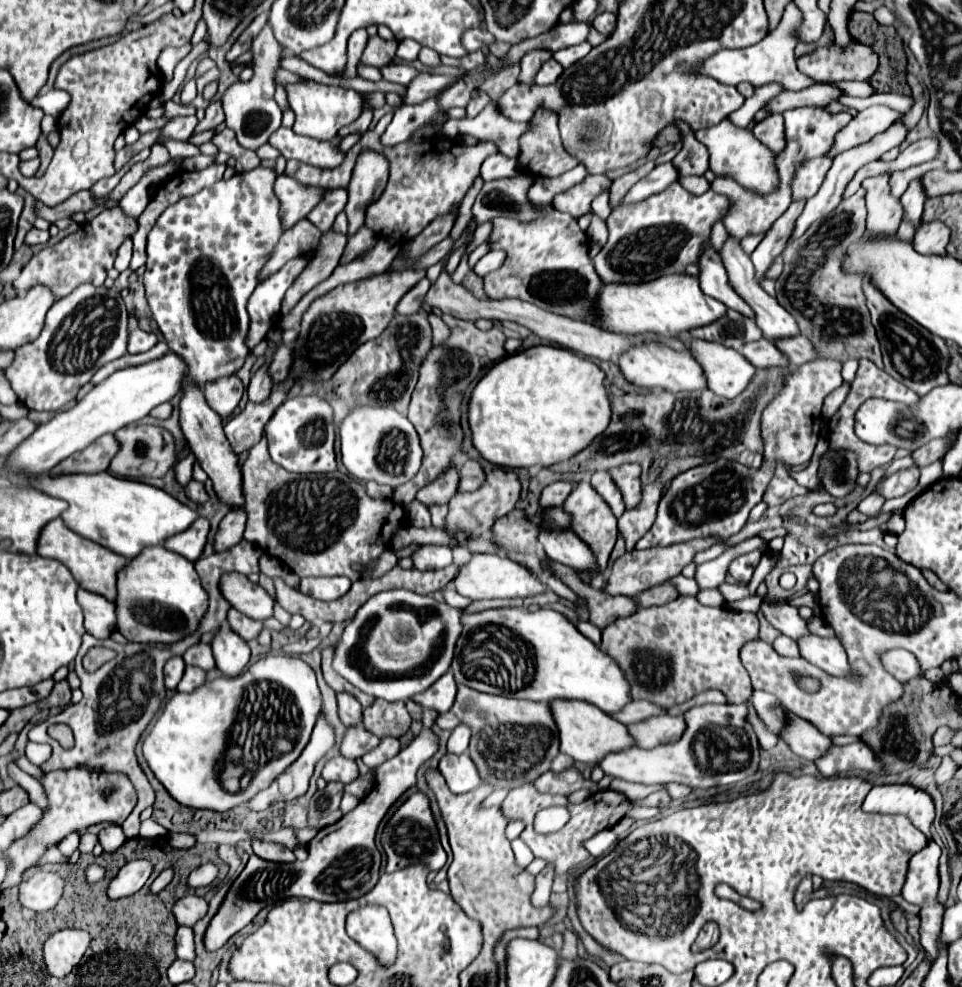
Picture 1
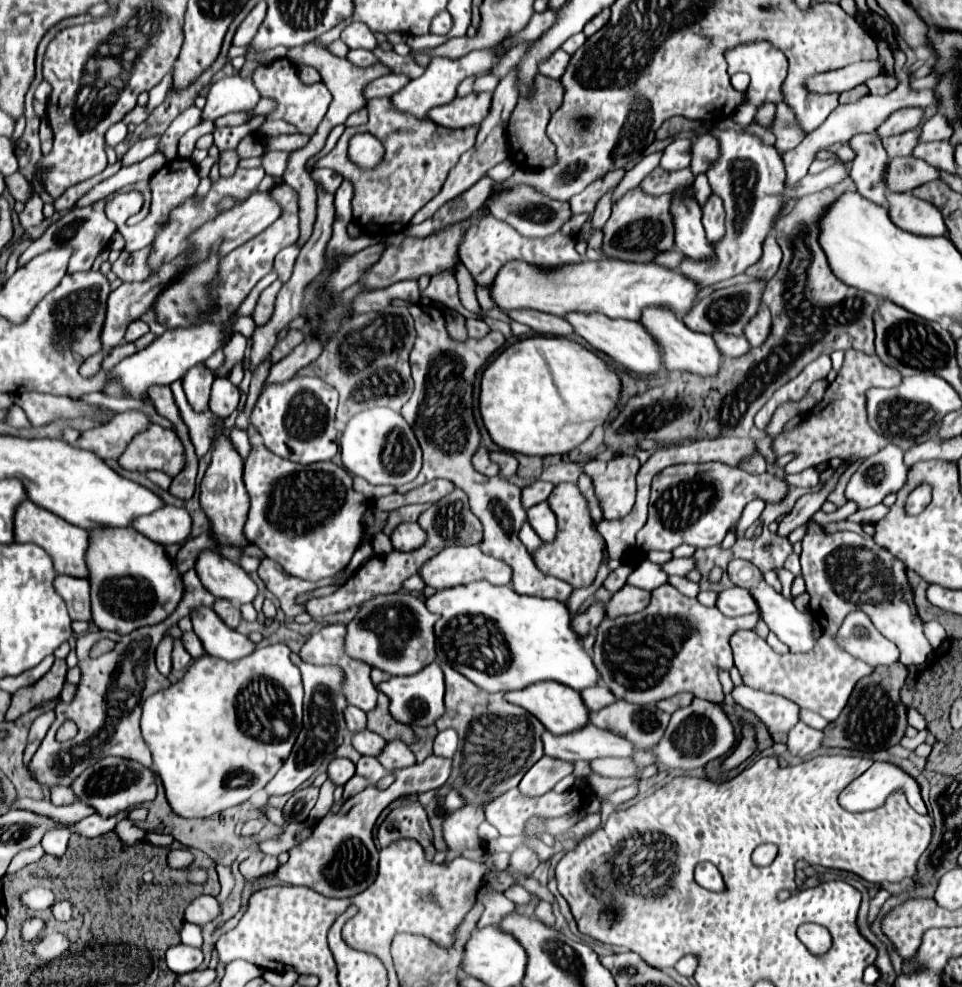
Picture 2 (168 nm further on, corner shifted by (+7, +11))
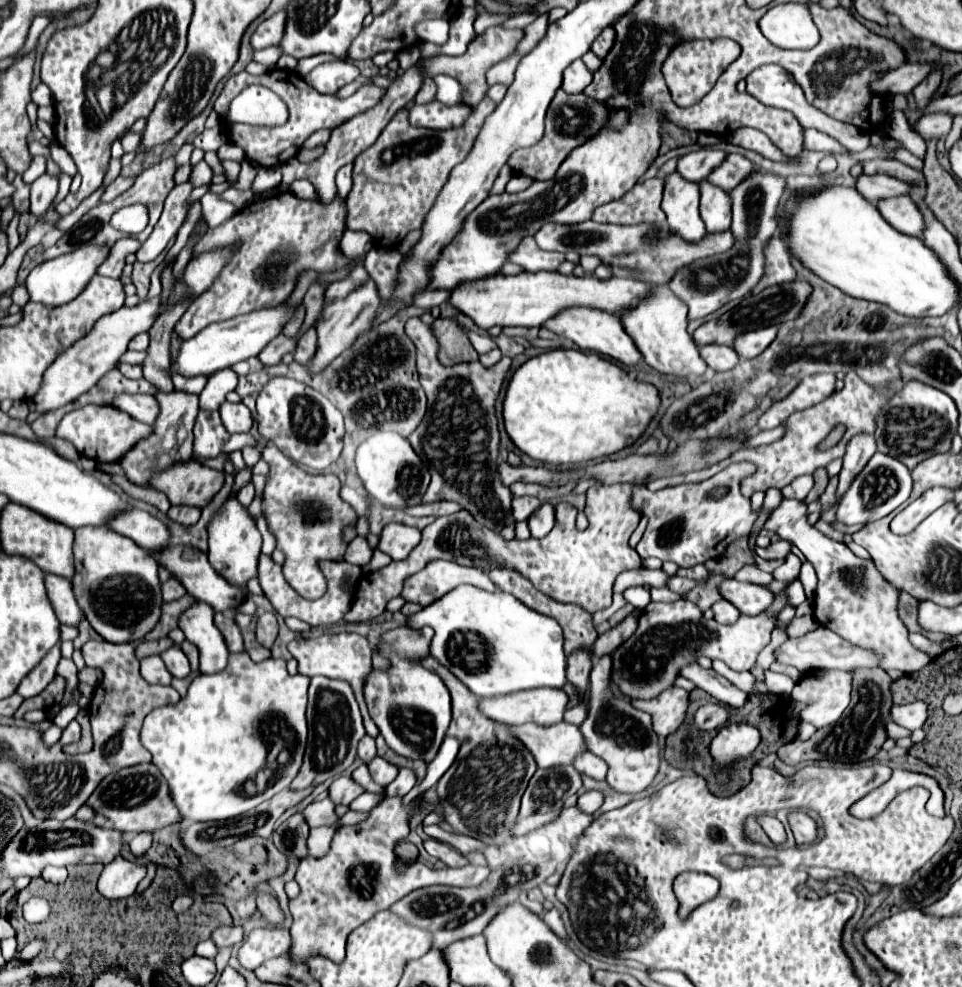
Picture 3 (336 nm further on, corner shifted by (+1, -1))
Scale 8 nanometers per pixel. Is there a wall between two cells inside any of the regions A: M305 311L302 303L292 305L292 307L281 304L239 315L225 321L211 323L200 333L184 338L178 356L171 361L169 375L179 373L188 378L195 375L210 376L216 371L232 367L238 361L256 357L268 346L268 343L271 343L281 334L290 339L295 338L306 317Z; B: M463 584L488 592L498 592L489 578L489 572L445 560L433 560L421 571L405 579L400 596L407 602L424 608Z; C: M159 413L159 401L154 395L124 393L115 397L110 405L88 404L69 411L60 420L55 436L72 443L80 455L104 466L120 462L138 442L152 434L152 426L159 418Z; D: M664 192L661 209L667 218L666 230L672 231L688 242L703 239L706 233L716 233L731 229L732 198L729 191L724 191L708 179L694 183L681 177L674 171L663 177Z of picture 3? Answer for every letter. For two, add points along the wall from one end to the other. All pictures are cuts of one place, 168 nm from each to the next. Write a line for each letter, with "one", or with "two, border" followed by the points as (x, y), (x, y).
A: two, border (301, 303), (285, 323), (283, 333)
B: one
C: two, border (111, 405), (131, 416), (151, 426)
D: two, border (698, 183), (698, 211), (706, 232)

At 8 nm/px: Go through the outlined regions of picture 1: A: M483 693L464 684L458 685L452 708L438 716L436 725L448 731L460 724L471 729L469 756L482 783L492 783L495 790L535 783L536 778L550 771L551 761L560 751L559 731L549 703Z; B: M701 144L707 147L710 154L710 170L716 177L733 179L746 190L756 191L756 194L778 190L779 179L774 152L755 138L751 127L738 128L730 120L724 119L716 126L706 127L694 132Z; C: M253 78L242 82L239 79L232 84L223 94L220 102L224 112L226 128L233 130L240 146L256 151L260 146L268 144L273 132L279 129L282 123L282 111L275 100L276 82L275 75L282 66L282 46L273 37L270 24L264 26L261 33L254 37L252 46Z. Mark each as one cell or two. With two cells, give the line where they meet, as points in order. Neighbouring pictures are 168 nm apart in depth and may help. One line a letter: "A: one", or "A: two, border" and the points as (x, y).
A: one
B: one
C: one

